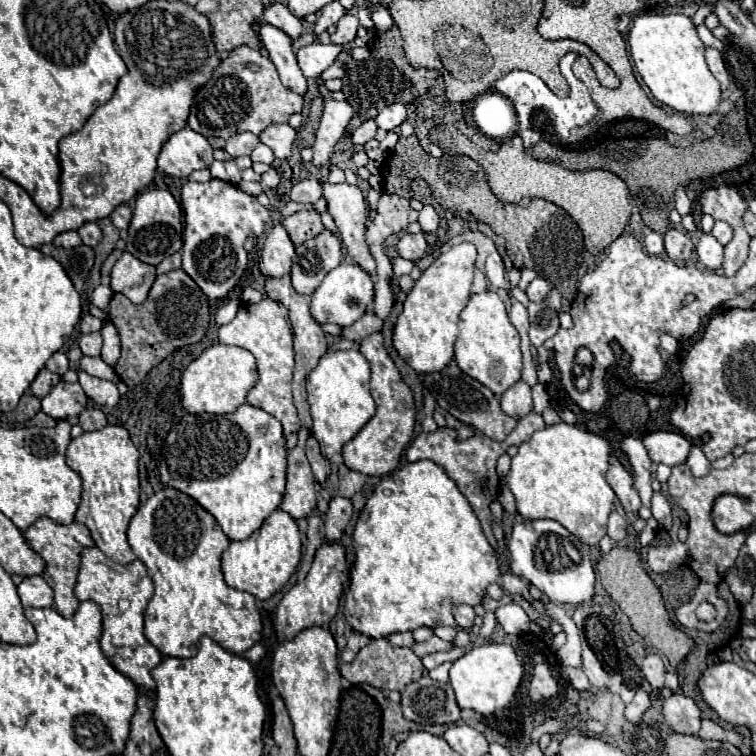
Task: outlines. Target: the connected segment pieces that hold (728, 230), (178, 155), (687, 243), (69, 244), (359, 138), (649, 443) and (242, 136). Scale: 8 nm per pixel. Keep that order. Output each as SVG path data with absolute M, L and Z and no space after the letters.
M717 220L711 232L713 232L713 236L717 236L717 240L721 240L723 246L733 238L733 228L727 222L723 222L723 220Z
M189 126L175 132L159 154L159 170L173 176L185 178L193 170L209 168L213 164L213 148L203 134L193 132Z
M671 228L667 230L665 234L665 250L667 250L667 256L675 262L687 262L693 254L693 240L687 236L685 230L677 230L677 228Z
M69 230L69 232L59 234L59 236L53 240L53 244L55 244L55 246L63 246L63 248L75 248L75 246L81 244L81 238L79 238L79 234L77 234L75 230Z
M367 120L367 122L363 122L363 124L351 134L353 144L363 146L367 140L375 138L375 132L377 132L377 124L375 124L375 120Z
M653 432L643 438L643 444L649 452L649 458L655 464L667 464L677 466L685 462L685 456L689 454L691 442L679 434L679 432Z
M237 132L237 134L233 134L233 136L227 140L225 150L227 150L233 158L243 156L243 154L249 156L257 144L259 144L259 138L253 136L251 132Z

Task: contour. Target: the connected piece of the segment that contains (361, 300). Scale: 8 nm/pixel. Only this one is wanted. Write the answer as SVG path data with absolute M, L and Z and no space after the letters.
M341 262L337 268L333 268L325 276L321 286L313 292L311 314L319 324L335 322L339 326L349 326L367 312L367 306L373 302L373 294L375 294L373 278L361 266L357 266L353 262Z

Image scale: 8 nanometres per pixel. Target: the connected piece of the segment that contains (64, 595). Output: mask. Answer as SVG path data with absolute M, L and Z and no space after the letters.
M39 518L33 526L29 526L25 530L25 538L27 538L29 546L35 552L39 552L39 556L47 562L47 568L43 572L43 580L55 592L55 608L59 610L61 616L71 618L79 608L79 600L75 598L73 590L75 590L75 584L77 584L77 572L79 572L79 564L81 564L81 550L95 546L87 526L79 524L79 522L71 522L71 524L63 526L63 524L55 524L49 518Z

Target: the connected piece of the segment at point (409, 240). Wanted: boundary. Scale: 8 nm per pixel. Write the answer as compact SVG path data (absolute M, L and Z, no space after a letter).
M419 232L419 234L403 234L399 238L399 244L397 244L397 252L401 258L405 260L419 260L427 254L427 242L425 242L425 234Z

